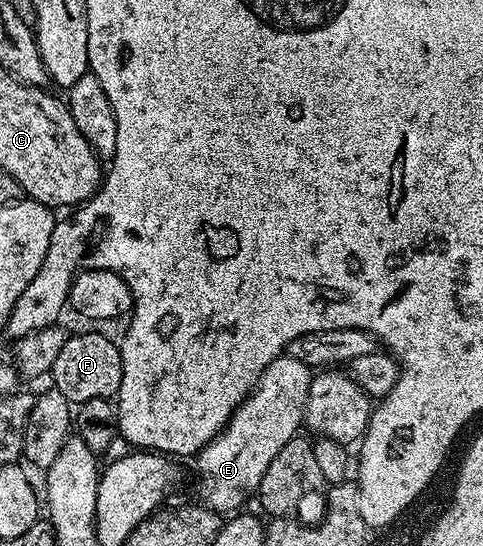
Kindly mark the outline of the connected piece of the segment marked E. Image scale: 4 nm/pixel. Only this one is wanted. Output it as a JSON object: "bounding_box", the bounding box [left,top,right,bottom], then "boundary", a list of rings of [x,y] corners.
{"bounding_box":[195,353,314,513],"boundary":[[[281,353],[277,359],[270,361],[258,377],[255,387],[249,391],[240,408],[228,418],[228,424],[220,434],[214,436],[195,456],[196,471],[200,474],[200,495],[205,504],[217,513],[236,513],[248,498],[255,496],[260,490],[262,473],[266,473],[266,465],[278,457],[278,449],[290,440],[297,438],[304,421],[306,397],[310,389],[310,381],[314,374],[313,368],[302,365],[302,361],[294,361],[287,353]]]}

